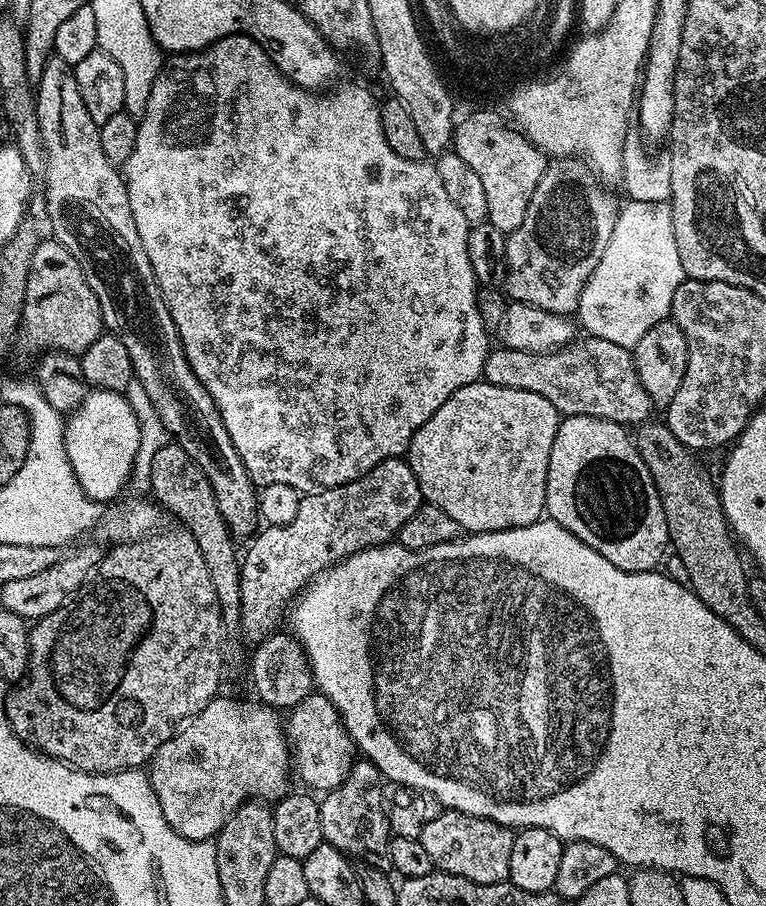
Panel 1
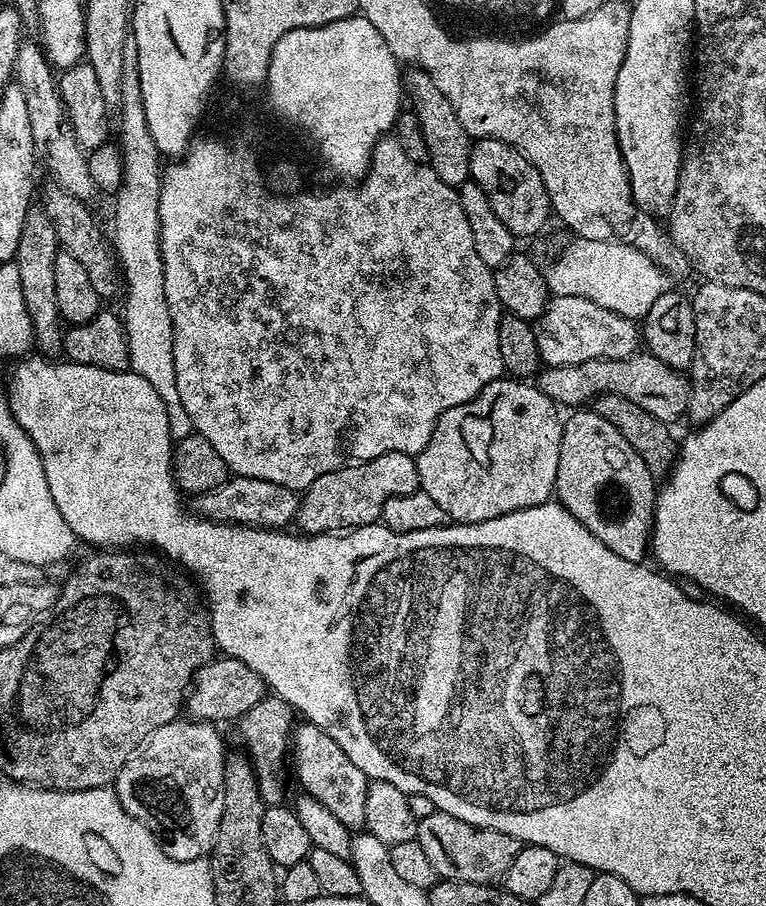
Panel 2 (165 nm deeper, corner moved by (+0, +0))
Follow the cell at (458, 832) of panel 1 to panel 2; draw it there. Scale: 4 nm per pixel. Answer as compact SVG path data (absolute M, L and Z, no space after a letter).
M438 811L419 817L415 840L429 856L437 877L493 886L503 881L506 870L510 870L510 862L514 862L522 847L521 841L515 840L510 834L502 834L493 828L479 828L470 822L462 822L462 818Z

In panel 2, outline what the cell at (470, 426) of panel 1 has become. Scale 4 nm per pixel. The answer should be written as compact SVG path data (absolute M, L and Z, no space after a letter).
M501 378L490 382L473 400L462 406L454 406L450 410L446 410L446 414L442 414L442 418L438 418L438 422L434 426L434 434L430 434L430 442L426 442L420 455L415 457L421 489L426 494L430 494L430 498L434 498L434 502L438 502L438 506L442 506L442 510L446 510L449 521L458 524L486 522L490 518L498 518L502 514L510 514L549 503L556 490L558 454L562 450L562 430L564 429L562 416L556 412L559 412L558 405L550 398L546 398L546 394L542 394L535 383L525 382L520 378Z

